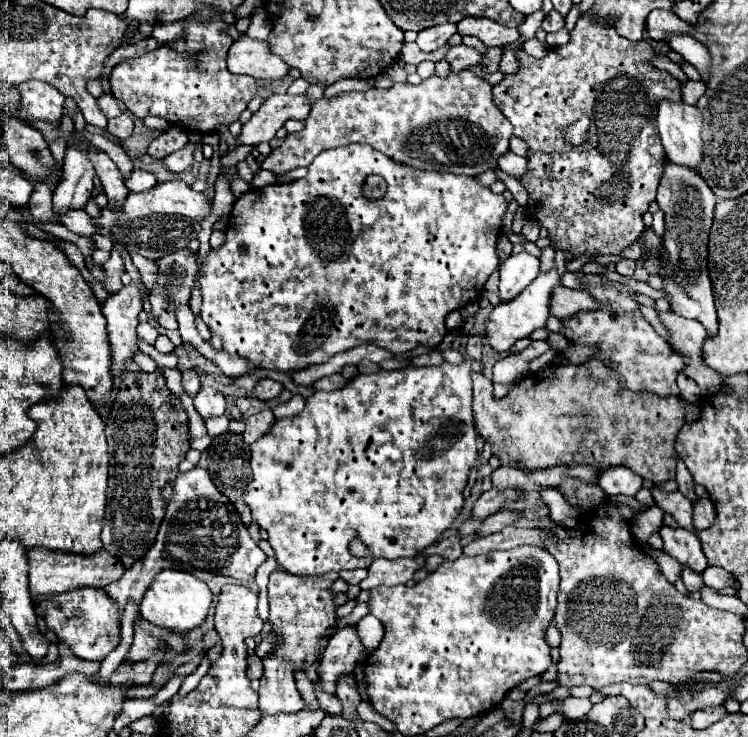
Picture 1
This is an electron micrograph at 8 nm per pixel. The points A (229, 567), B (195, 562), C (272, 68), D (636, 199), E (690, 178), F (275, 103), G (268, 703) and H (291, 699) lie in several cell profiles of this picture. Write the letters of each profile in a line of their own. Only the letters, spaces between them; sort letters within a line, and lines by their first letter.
A B
C
D
E
F
G H

